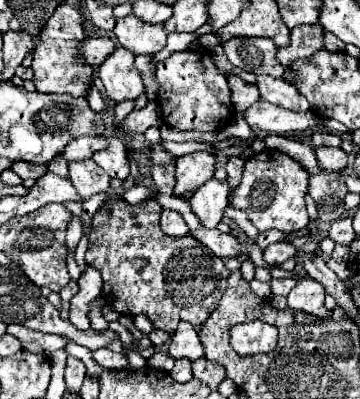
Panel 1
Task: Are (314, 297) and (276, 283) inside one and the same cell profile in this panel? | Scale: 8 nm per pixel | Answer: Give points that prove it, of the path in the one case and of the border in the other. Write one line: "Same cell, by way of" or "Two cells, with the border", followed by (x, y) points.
Two cells, with the border (287, 297), (287, 295), (294, 289), (294, 286), (296, 286), (297, 282)

